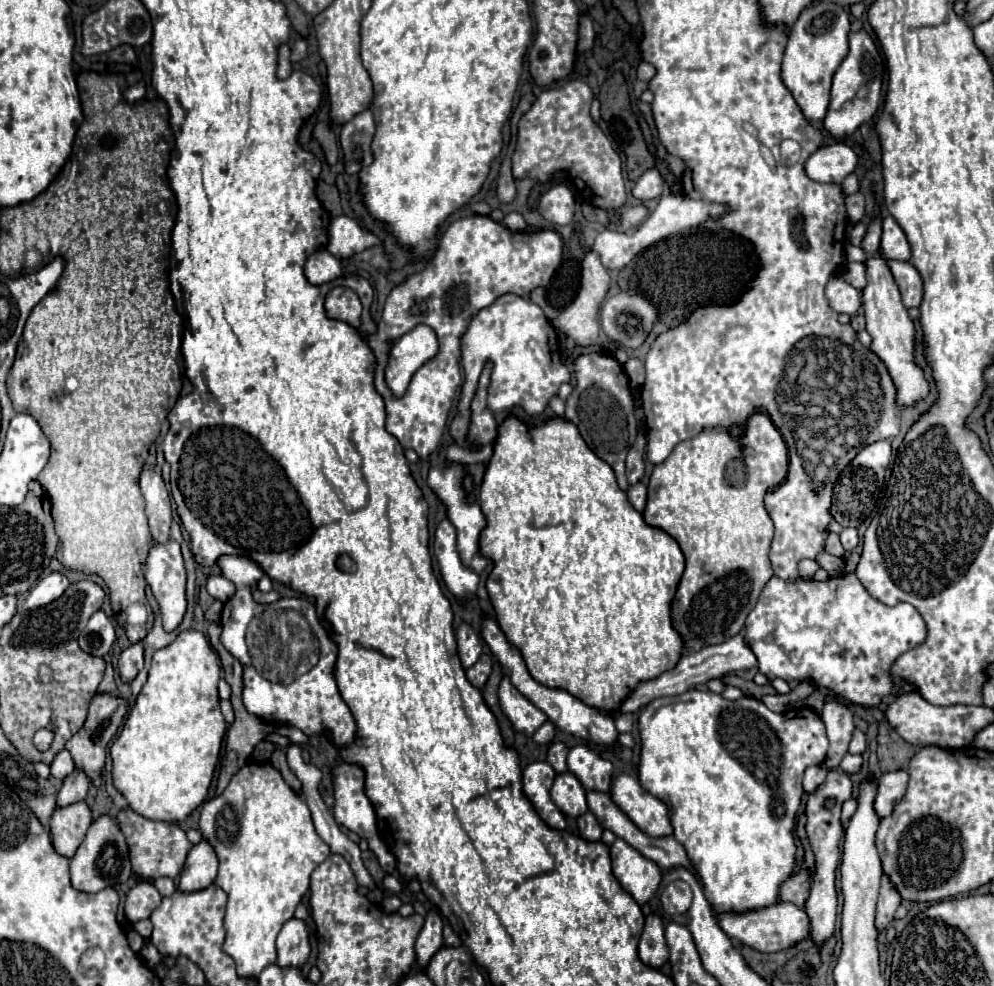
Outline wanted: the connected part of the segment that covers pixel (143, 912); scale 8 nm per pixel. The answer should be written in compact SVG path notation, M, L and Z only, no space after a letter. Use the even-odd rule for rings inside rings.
M152 882L136 884L126 896L126 904L124 904L126 920L130 924L136 924L144 918L150 918L152 910L156 910L156 906L160 906L160 902L162 902L162 896L154 888Z

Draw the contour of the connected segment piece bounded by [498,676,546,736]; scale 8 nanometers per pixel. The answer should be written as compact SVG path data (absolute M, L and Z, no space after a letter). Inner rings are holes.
M508 676L502 678L498 696L500 706L508 716L508 720L512 722L514 730L532 736L546 722L546 714L540 708L536 708L524 694L520 694Z

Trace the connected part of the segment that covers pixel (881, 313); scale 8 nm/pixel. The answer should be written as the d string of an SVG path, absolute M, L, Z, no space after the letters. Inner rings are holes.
M880 206L874 208L874 216L868 224L868 230L862 240L862 250L866 252L866 278L868 284L862 290L862 308L866 316L866 330L872 336L870 350L886 364L896 388L898 388L898 404L910 406L916 400L924 398L928 394L928 382L924 378L924 372L914 364L914 322L908 316L908 310L902 304L898 286L890 274L890 268L886 260L880 256L880 236L882 236L882 218L880 218Z

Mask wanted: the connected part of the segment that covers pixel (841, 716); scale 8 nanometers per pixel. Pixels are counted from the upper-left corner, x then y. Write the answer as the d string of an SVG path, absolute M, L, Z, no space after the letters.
M826 698L824 710L822 710L822 722L826 726L826 736L830 742L824 764L828 768L838 768L838 764L844 758L844 754L848 752L848 744L852 740L854 718L844 704L840 704L838 700Z

